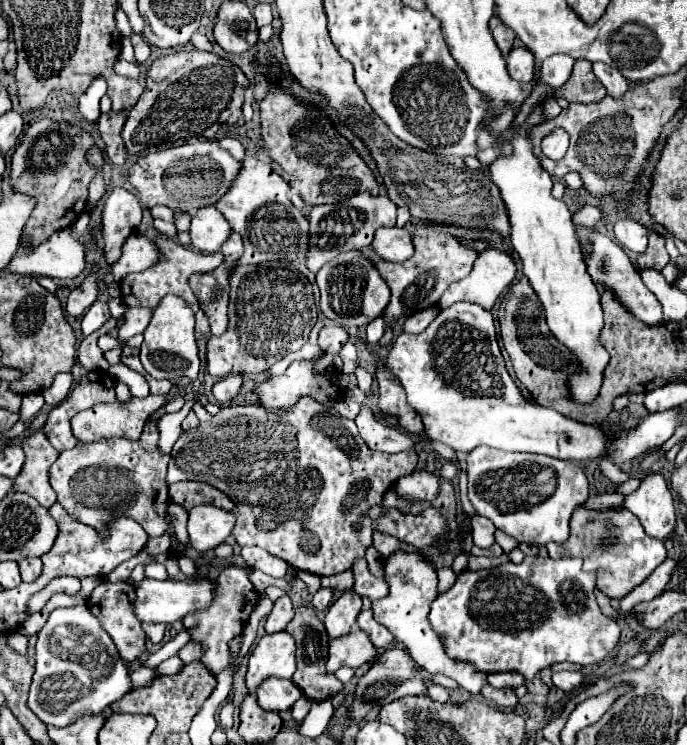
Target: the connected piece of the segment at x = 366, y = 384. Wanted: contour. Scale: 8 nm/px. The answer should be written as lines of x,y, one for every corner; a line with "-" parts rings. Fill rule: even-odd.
362,367
356,369
355,375
359,380
358,387
365,393
370,392
373,382
372,375

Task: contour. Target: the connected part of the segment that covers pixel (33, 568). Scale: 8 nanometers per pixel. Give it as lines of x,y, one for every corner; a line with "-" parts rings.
27,558
27,560
21,560
19,562
19,568
21,568
22,581
29,583
35,581
37,576
41,574
43,562
39,558

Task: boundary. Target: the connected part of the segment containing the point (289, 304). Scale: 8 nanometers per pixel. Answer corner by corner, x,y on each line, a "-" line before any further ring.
285,262
239,266
229,276
229,326
223,336
207,342
207,372
215,378
229,374
261,374
285,354
297,352
317,322
317,306
309,280

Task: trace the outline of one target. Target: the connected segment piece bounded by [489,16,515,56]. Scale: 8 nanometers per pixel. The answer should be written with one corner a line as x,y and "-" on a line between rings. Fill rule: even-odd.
493,16
493,20
491,20
489,24
491,24
493,38
495,38
495,42
497,42
499,50
507,56
507,54
511,52
513,44
515,44
515,32
513,32
507,24
503,24
503,20
501,20
499,16

